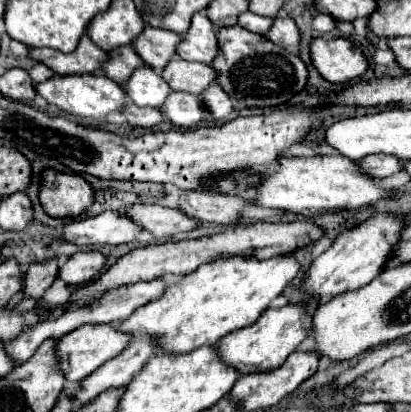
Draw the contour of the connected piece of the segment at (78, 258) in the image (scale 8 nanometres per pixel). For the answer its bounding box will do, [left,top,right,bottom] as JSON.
[58,252,106,286]

